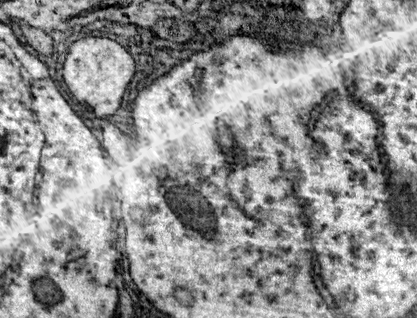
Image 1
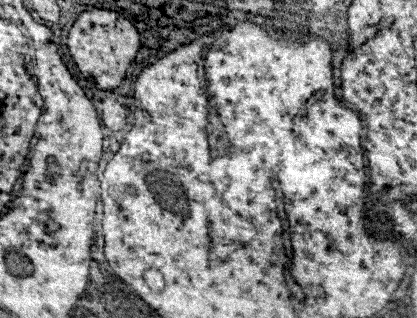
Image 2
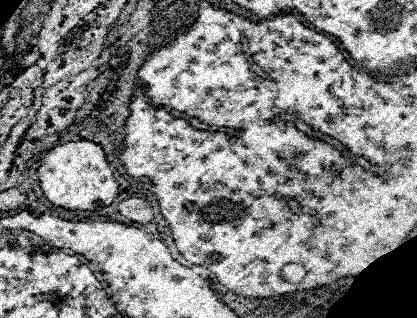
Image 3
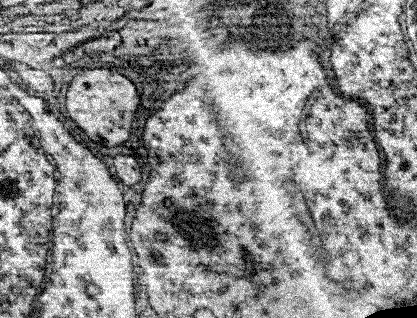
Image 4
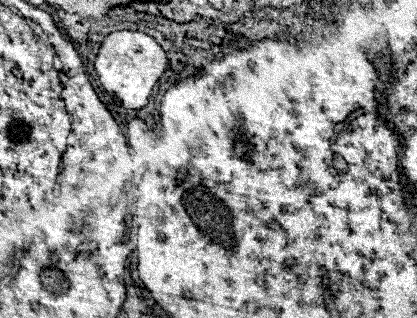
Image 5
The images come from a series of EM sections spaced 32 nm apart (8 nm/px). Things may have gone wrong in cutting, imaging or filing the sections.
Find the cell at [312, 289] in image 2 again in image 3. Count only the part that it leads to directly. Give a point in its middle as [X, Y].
[242, 205]

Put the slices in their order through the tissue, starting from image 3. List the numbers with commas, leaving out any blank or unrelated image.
3, 4, 2, 1, 5

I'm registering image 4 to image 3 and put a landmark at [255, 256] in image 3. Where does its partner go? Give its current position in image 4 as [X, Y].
[188, 282]

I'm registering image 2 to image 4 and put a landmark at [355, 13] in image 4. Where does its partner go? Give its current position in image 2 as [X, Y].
[373, 27]

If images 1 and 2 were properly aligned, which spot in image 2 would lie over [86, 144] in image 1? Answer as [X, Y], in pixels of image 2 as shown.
[84, 113]

